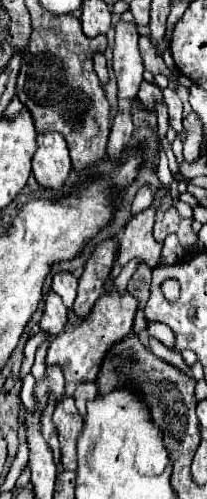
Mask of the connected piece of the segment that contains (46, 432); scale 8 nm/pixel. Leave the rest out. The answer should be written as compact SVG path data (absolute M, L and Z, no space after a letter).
M49 396L48 404L43 412L43 438L47 440L47 444L51 446L53 454L55 454L55 462L59 462L61 458L61 452L59 452L59 440L57 440L57 432L55 432L55 426L53 426L52 415L55 410L55 398Z

